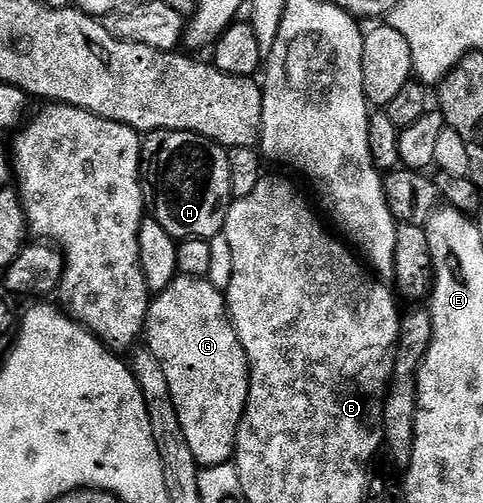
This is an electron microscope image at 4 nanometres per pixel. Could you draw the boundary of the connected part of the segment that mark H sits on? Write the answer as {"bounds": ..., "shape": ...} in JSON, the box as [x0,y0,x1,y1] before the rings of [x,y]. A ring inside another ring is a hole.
{"bounds":[142,130,231,240],"shape":[[[152,130],[142,138],[142,161],[145,185],[154,193],[152,217],[175,240],[209,240],[222,233],[224,211],[231,201],[228,156],[223,147],[193,130]]]}

